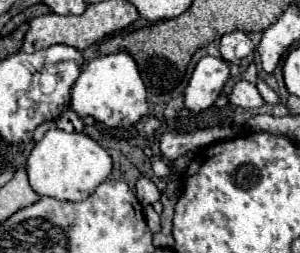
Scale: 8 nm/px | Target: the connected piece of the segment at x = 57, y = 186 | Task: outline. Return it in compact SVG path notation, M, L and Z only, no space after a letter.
M50 129L26 159L30 187L40 197L54 197L60 201L84 201L110 175L110 171L112 159L94 139L86 133L66 133L62 129Z

